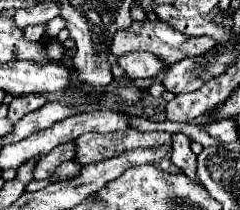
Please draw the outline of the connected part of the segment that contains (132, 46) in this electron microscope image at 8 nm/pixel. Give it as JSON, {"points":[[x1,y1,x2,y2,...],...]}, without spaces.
{"points":[[145,19,145,21,133,21,127,31,125,29,117,31,113,35,113,41,111,41,111,53,115,57,119,57,119,55,123,55,127,51,149,51,155,57,161,57,161,61,165,61,167,65,173,65,173,63,181,61,183,57,203,55,203,53,211,51,215,45,217,45,217,41,213,37,187,37,185,33,181,33,181,31,161,23,161,21]]}

